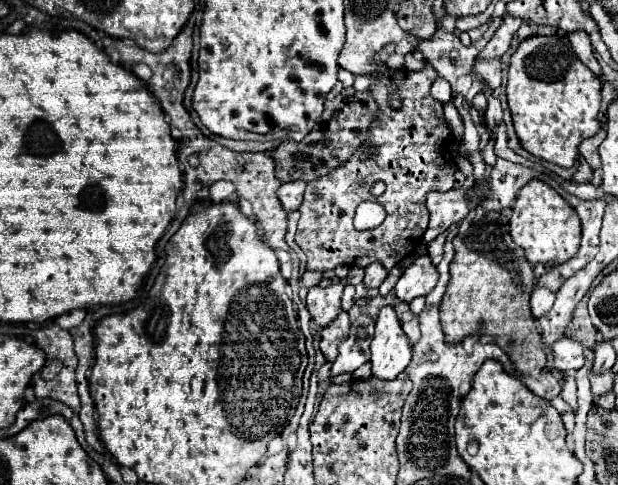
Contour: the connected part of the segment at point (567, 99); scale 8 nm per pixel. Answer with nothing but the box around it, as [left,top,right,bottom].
[506,36,602,168]

